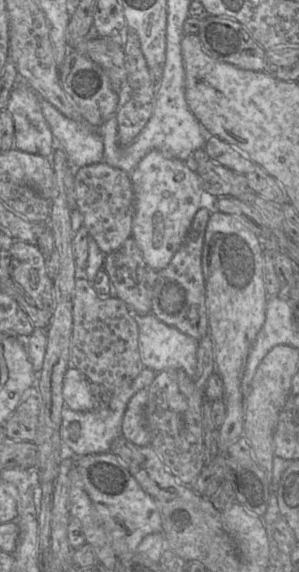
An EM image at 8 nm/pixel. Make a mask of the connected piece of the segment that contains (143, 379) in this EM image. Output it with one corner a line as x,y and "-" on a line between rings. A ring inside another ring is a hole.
144,367
128,387
116,389
111,393
111,400
107,408
95,408
90,411
74,411
65,405
62,411
60,437
67,454
80,457
110,452
113,441
120,435
123,435
122,422
128,402
135,393
141,389
148,388
156,374
153,370
-
75,421
80,425
80,434
76,441
72,441
69,437
69,425

